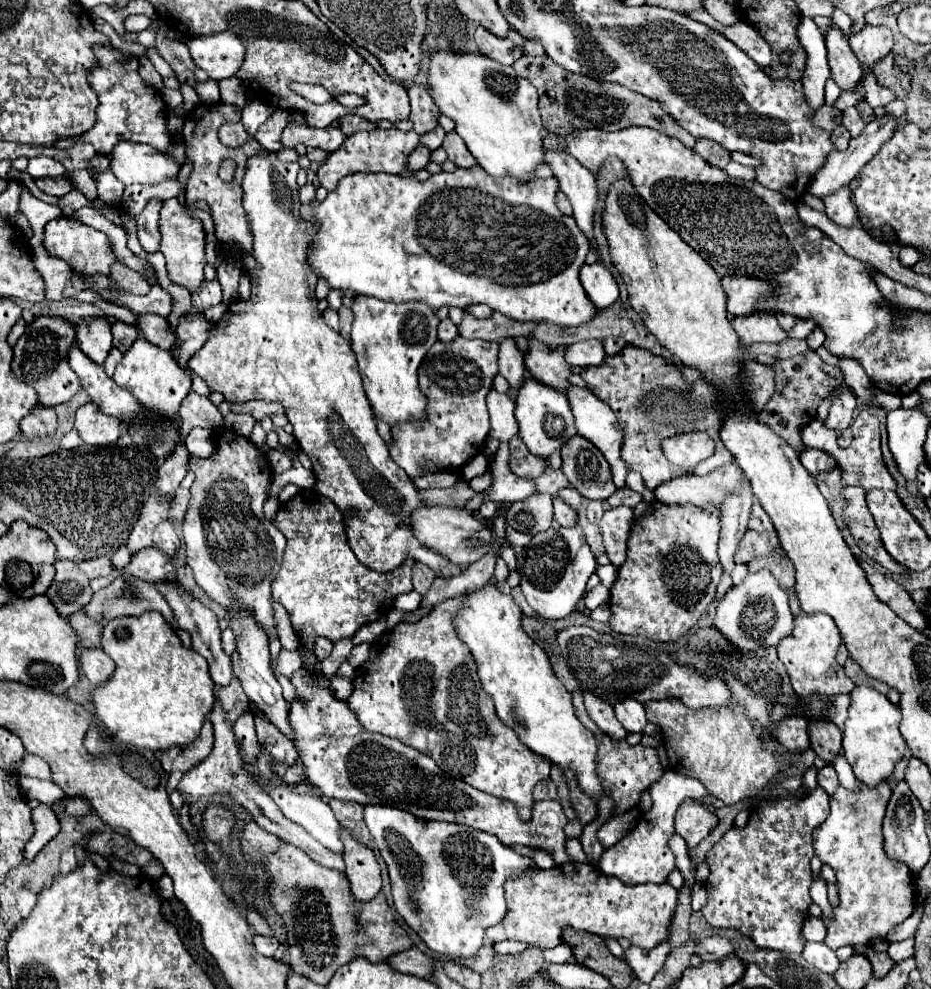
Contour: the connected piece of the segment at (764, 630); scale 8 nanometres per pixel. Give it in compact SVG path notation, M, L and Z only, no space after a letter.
M761 569L759 573L751 573L745 581L727 591L717 607L717 615L713 619L713 627L733 643L737 651L757 651L771 645L777 645L785 635L793 631L793 615L789 611L787 593L779 589L775 577Z

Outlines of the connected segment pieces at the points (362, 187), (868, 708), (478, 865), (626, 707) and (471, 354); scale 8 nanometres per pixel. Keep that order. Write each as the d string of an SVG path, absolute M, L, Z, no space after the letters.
M475 165L471 169L457 169L453 173L441 171L439 175L431 175L427 181L417 181L415 177L407 177L407 175L353 173L353 175L343 177L339 181L337 189L331 191L325 197L325 201L321 201L319 205L301 205L301 219L305 223L315 225L313 241L307 247L307 263L319 275L319 279L327 281L327 285L331 289L341 289L341 291L349 289L357 295L369 295L369 297L377 297L381 301L403 303L403 301L421 299L425 303L429 303L433 309L439 309L443 305L463 309L473 303L485 303L493 311L499 311L501 315L511 317L515 321L547 321L547 323L555 323L561 327L581 325L581 323L589 321L597 311L593 307L593 303L589 303L589 299L581 287L581 281L579 281L579 267L585 263L585 257L591 251L591 245L585 239L585 235L579 231L579 227L575 225L575 219L563 215L557 209L557 205L555 205L557 191L559 191L559 183L555 177L533 179L525 185L519 185L515 179L509 179L509 177L495 179L495 177L487 175L479 165Z
M867 685L855 687L851 691L849 717L843 729L843 755L853 767L857 781L865 783L867 787L877 787L881 781L891 779L895 765L907 751L907 745L899 733L899 723L901 711L899 707L891 705L885 695L873 691Z
M365 805L363 817L389 869L391 893L397 913L435 955L441 955L449 961L465 963L467 959L475 957L475 953L485 943L485 931L491 925L501 923L507 913L503 897L505 881L523 875L525 871L539 871L539 867L529 857L523 857L511 847L505 847L495 839L495 835L477 831L473 827L417 819L415 815L409 815L409 811L387 805Z
M625 699L625 701L617 703L615 717L627 729L627 733L643 733L643 727L647 725L645 707L641 703L637 703L635 699Z
M457 337L451 343L437 341L419 367L419 387L427 397L425 419L405 421L391 427L389 455L411 477L427 475L425 465L435 463L443 471L459 471L469 459L483 451L489 433L485 395L497 375L499 343L469 341Z

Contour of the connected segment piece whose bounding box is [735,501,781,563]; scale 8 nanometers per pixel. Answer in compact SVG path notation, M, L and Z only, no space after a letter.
M753 503L751 507L751 519L747 525L747 533L739 543L739 549L735 553L737 563L747 563L761 557L775 557L781 553L777 531L769 519L769 515L763 511L761 503Z

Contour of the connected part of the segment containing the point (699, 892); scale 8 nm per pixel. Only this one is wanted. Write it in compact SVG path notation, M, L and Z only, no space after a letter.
M695 883L693 891L691 891L691 907L693 907L693 911L699 911L705 903L707 903L707 891L703 889L703 885Z

